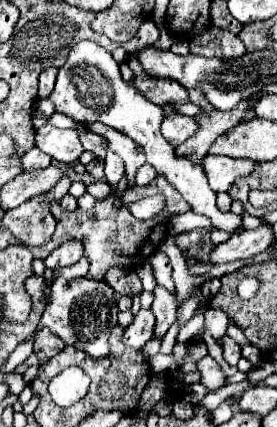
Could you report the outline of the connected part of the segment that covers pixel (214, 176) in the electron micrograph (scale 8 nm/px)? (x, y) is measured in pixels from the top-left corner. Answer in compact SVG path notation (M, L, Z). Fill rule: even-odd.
M211 154L203 158L203 170L215 192L229 192L233 182L253 174L255 166L259 166L259 162L253 162L251 158L225 158Z

